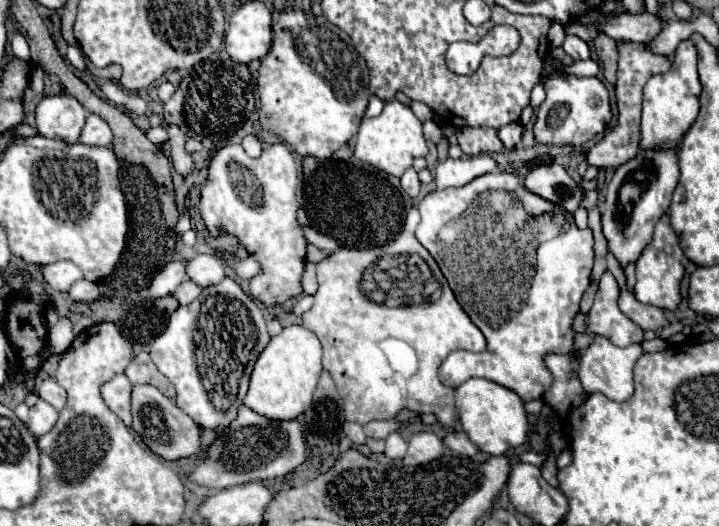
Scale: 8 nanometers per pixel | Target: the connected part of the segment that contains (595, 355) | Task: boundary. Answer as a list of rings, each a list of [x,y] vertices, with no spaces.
[[[593,337],[591,345],[583,351],[579,359],[579,379],[587,393],[603,393],[613,401],[627,401],[635,387],[633,387],[633,365],[643,355],[641,345],[629,345],[629,347],[617,347],[605,337]]]

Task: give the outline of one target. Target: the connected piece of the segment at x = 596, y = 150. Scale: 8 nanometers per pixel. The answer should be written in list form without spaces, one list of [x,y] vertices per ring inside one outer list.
[[[617,41],[617,51],[619,51],[619,69],[617,69],[617,125],[613,131],[607,131],[601,141],[597,141],[591,151],[586,154],[586,162],[589,166],[605,171],[615,171],[629,159],[633,159],[639,151],[640,123],[643,101],[643,85],[647,81],[647,75],[657,75],[665,73],[671,69],[671,61],[667,55],[657,55],[653,53],[645,43],[627,43],[627,41]]]

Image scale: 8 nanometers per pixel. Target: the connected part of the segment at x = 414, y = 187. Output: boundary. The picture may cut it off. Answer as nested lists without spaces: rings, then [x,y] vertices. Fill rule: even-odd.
[[[411,167],[411,169],[407,169],[405,173],[403,173],[403,177],[401,177],[401,185],[403,185],[403,189],[415,199],[417,195],[419,195],[419,189],[421,189],[421,181],[419,181],[419,177],[417,177],[417,171]]]

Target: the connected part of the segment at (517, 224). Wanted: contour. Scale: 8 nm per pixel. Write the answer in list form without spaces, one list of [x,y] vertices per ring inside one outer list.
[[[509,171],[485,173],[463,187],[427,193],[417,209],[421,213],[421,223],[415,231],[417,239],[435,257],[461,307],[487,339],[487,349],[483,353],[453,351],[441,365],[441,381],[449,387],[459,387],[459,383],[469,377],[483,377],[513,389],[523,401],[543,397],[553,383],[553,377],[545,367],[545,355],[569,353],[573,349],[571,321],[579,311],[579,301],[589,285],[593,267],[591,231],[579,231],[571,213],[531,195],[521,179]]]

